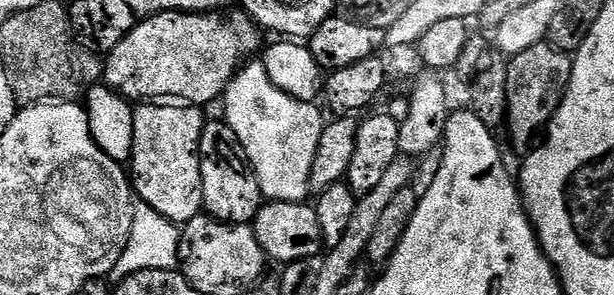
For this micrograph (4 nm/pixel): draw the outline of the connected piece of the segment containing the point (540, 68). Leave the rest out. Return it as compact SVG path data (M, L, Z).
M549 44L533 46L528 48L528 52L520 52L515 58L509 59L504 122L507 127L510 125L510 138L516 145L524 145L553 118L566 95L573 67L571 55Z

